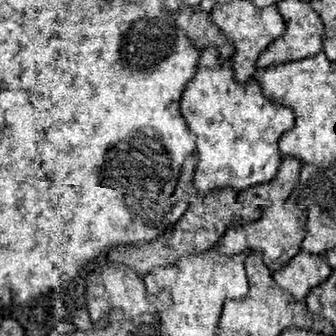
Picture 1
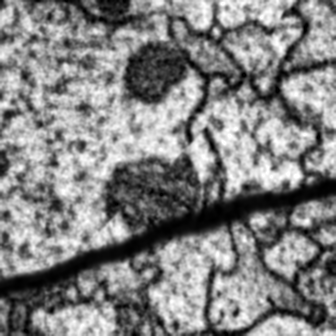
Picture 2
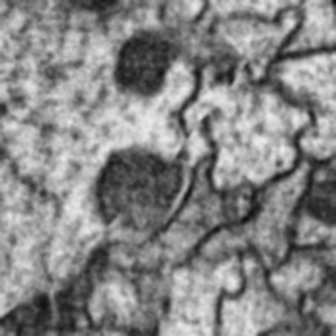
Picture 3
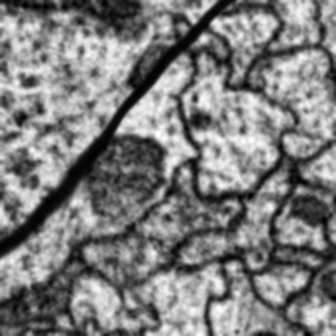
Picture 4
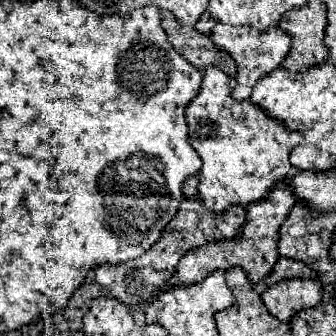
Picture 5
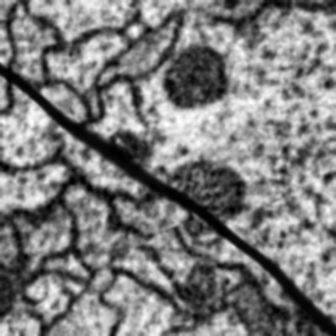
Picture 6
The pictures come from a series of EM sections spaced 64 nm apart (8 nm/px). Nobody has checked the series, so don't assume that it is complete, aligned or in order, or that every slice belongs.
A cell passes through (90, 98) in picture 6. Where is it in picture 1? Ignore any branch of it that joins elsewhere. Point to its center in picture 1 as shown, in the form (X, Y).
(253, 28)

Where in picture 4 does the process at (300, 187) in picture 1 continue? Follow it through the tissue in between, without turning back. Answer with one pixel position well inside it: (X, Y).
(301, 224)

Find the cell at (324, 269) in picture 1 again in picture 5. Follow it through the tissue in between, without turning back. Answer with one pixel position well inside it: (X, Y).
(283, 300)

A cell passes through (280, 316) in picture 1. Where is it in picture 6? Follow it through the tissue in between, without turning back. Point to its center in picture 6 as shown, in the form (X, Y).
(87, 327)

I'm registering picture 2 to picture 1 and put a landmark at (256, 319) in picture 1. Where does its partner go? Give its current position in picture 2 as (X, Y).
(246, 294)

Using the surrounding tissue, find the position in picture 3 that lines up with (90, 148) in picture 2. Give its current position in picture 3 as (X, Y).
(85, 134)

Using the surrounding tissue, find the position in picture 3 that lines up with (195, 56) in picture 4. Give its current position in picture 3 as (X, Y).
(197, 74)

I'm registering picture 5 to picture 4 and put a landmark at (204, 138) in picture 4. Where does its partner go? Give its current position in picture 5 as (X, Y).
(211, 145)

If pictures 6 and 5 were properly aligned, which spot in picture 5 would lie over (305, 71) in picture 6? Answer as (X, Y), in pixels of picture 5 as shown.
(32, 68)

